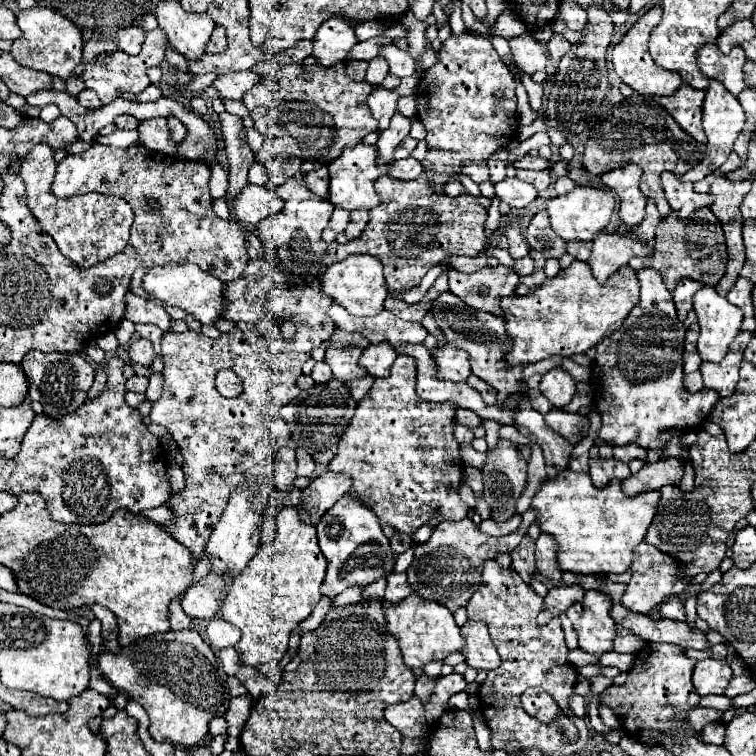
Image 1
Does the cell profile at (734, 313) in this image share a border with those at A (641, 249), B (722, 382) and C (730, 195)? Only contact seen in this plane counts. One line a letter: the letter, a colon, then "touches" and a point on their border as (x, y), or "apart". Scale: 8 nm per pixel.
A: apart
B: touches (725, 354)
C: touches (718, 293)

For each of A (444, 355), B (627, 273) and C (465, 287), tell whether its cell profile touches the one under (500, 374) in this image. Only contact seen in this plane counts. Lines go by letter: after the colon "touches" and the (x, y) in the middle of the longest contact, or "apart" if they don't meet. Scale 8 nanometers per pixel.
A: touches (465, 351)
B: touches (511, 348)
C: touches (455, 295)

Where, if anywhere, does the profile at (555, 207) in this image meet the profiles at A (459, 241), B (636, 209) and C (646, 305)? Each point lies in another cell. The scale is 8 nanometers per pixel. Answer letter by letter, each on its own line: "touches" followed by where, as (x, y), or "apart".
A: apart
B: touches (612, 192)
C: apart

